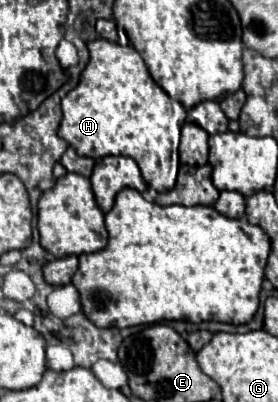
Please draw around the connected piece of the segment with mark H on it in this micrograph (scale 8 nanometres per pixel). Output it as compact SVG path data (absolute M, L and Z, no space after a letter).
M98 38L94 42L88 42L90 50L90 62L82 72L80 84L70 90L62 98L62 112L64 118L60 122L60 138L64 138L80 156L88 156L94 160L100 160L104 156L128 156L136 160L142 178L150 188L156 192L168 192L176 184L180 168L179 144L181 128L186 122L186 110L180 102L172 100L150 76L142 56L132 46L120 46L118 42L110 42L104 38Z

